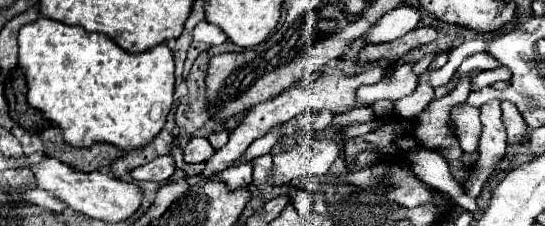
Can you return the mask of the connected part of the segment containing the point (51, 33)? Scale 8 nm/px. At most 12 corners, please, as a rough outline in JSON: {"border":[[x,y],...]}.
{"border":[[50,18],[20,28],[28,104],[66,144],[150,144],[166,44],[128,54]]}

